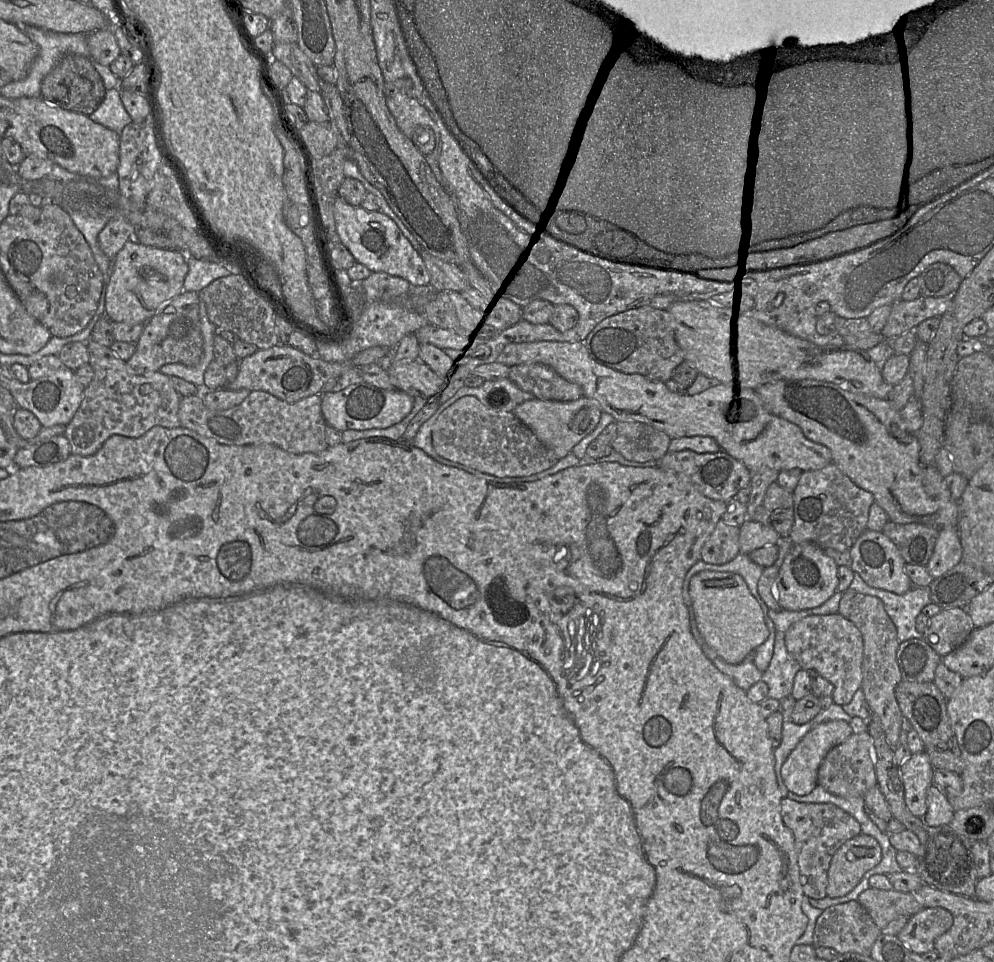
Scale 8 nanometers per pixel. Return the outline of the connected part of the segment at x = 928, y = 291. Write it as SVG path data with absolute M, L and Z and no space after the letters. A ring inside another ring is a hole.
M936 262L919 276L921 296L952 297L962 283L960 275L948 264Z

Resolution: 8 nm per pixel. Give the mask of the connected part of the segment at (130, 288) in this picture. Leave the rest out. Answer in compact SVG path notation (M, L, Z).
M135 238L128 240L115 256L114 271L106 290L106 317L112 322L146 323L183 292L188 270L185 253L146 246Z

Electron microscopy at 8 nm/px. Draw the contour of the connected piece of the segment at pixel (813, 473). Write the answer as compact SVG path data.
M835 464L820 470L803 471L794 497L794 524L787 539L792 544L812 543L822 549L840 552L850 550L857 538L867 530L873 495L855 485Z

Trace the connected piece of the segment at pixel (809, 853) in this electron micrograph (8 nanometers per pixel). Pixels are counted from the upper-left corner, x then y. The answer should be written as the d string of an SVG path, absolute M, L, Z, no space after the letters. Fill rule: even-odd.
M788 797L781 799L781 817L794 835L804 895L813 899L826 897L832 857L846 841L862 833L860 823L832 803L802 803Z

